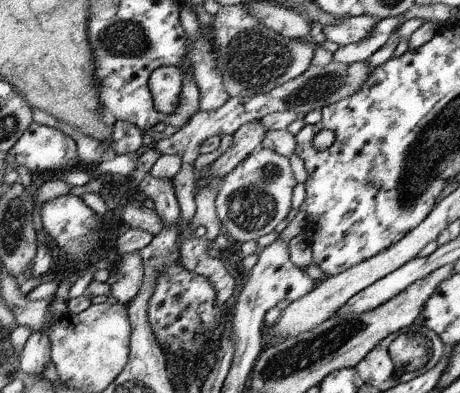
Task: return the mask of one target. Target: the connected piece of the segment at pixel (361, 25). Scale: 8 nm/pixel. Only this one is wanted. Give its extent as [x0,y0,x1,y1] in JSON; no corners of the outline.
[324,15,376,48]

